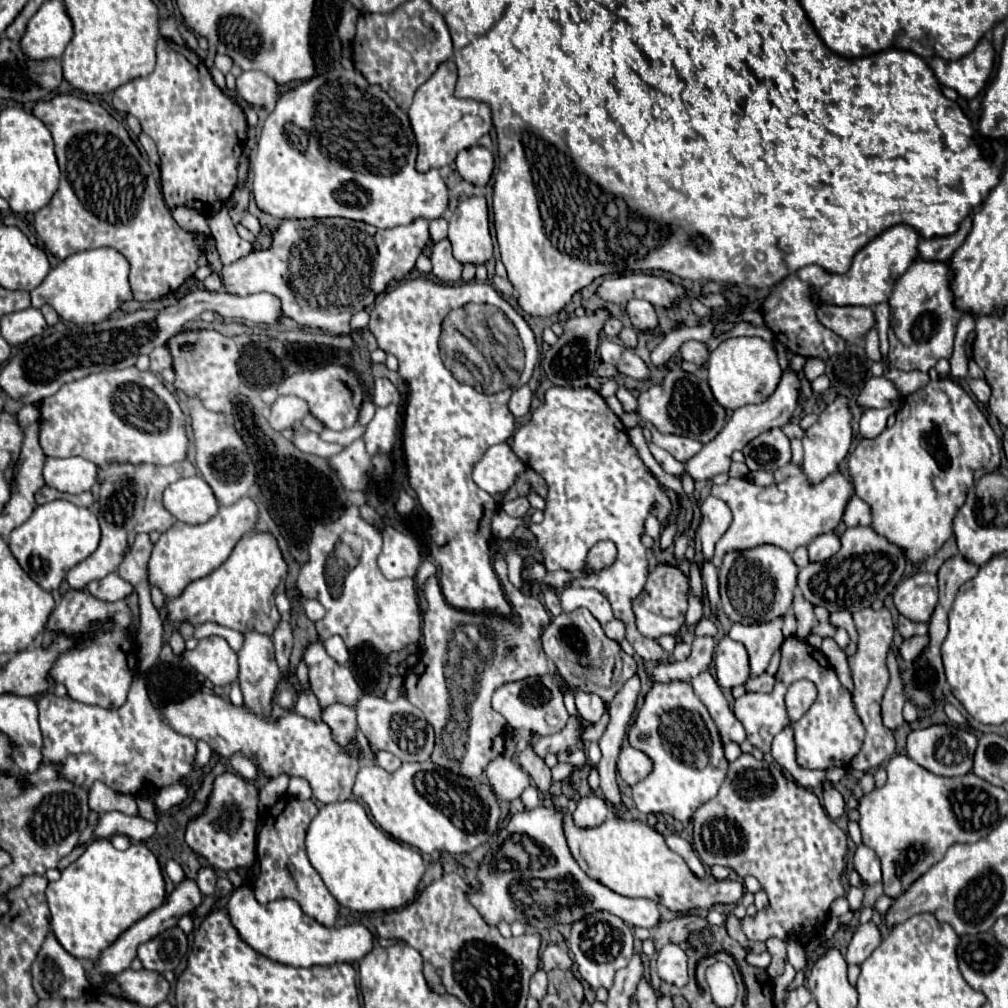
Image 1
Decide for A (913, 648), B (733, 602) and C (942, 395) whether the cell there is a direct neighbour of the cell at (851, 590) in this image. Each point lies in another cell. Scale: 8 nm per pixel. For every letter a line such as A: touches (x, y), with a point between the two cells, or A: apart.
A: apart
B: touches (796, 578)
C: touches (891, 542)

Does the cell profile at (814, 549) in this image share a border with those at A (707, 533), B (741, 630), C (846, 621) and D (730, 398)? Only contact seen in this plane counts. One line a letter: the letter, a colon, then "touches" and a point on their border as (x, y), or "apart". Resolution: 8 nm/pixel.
A: apart
B: apart
C: apart
D: apart

